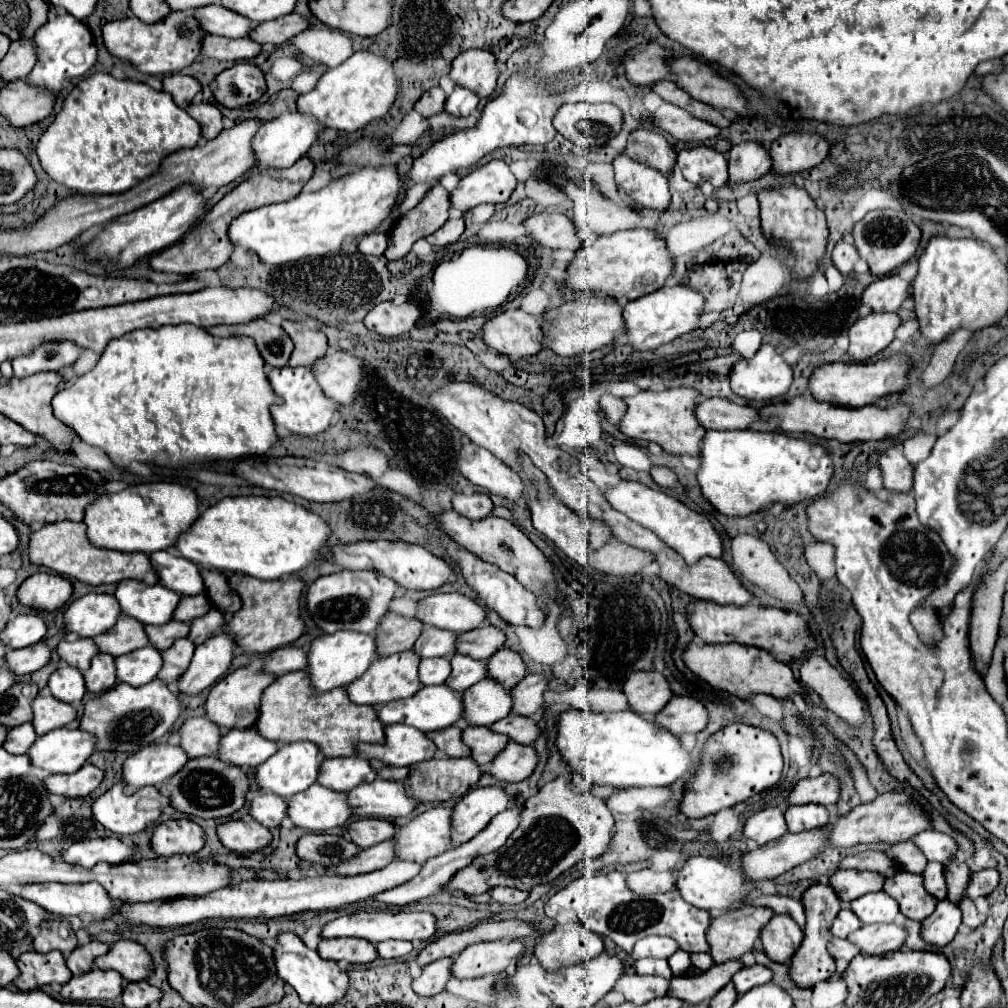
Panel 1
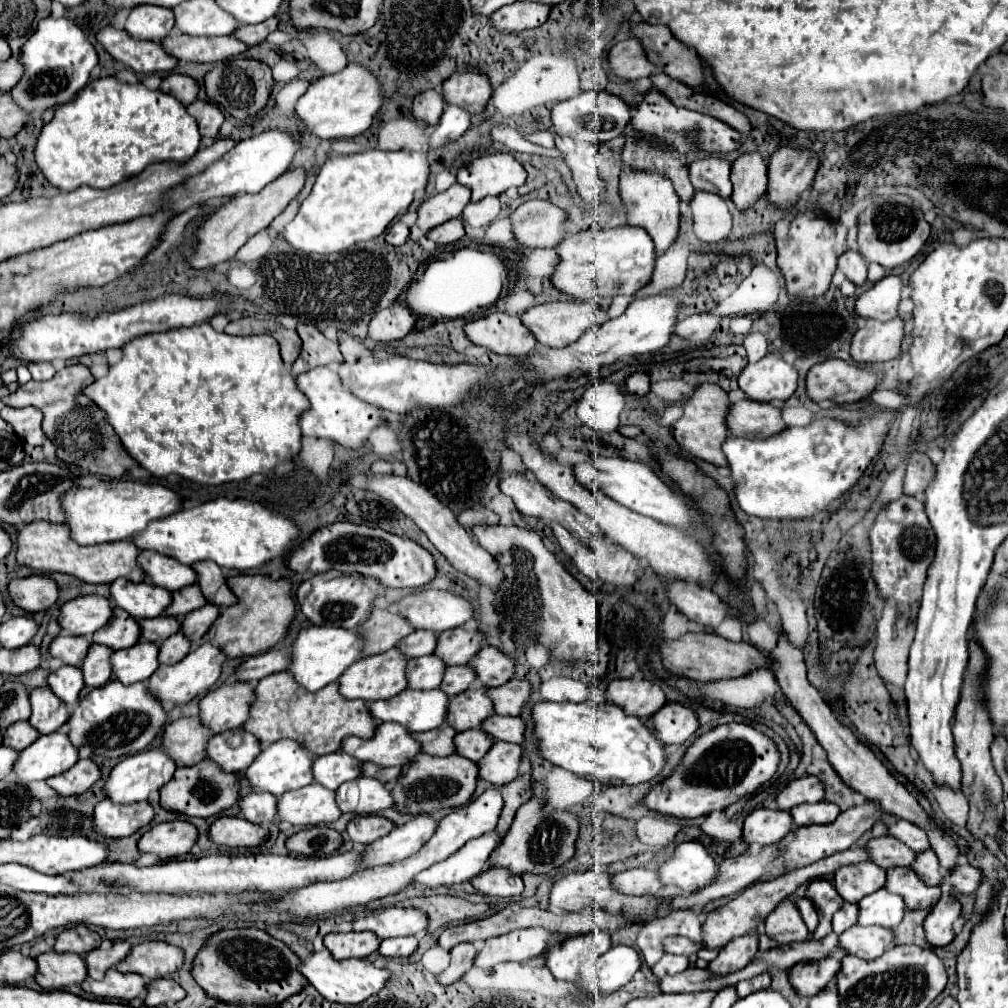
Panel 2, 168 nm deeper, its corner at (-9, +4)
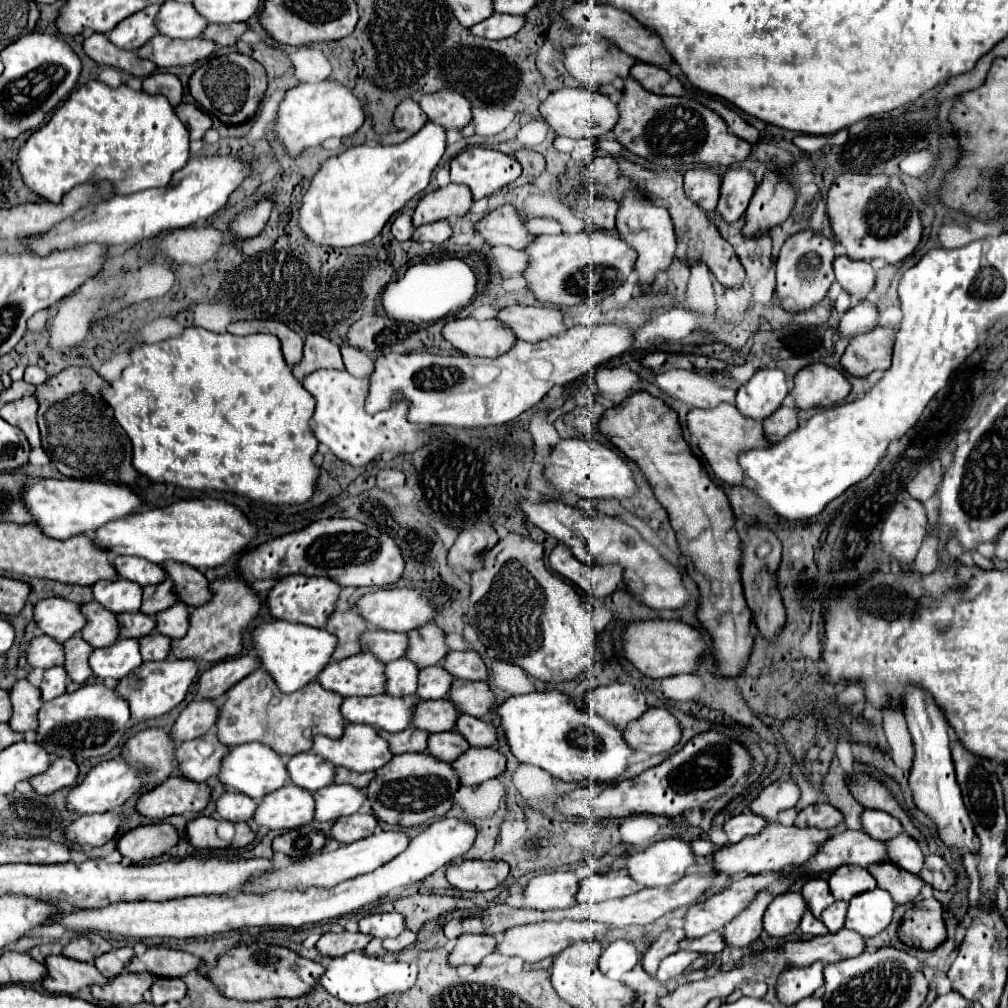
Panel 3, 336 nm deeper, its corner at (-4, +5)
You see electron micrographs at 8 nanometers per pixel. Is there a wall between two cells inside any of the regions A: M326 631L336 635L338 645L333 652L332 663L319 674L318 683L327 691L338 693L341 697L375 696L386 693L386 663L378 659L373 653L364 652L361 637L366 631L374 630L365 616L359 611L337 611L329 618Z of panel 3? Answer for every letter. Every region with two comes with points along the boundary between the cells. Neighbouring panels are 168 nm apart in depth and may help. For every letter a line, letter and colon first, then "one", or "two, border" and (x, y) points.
A: two, border (363, 652), (342, 659), (332, 660)

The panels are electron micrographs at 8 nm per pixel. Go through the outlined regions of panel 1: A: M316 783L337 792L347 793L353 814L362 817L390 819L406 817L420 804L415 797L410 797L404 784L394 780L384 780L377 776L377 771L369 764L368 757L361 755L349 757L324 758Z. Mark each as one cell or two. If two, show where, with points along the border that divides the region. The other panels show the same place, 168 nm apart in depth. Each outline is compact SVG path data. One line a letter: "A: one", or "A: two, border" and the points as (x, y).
A: two, border (377, 777), (371, 781), (365, 781), (356, 785), (347, 793)

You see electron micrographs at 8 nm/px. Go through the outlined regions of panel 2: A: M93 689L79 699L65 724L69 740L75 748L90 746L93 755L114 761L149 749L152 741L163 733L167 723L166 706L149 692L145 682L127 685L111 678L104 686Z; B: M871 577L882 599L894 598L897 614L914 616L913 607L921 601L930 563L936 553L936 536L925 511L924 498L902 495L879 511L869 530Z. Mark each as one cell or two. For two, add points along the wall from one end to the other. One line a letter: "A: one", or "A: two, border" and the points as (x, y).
A: one
B: one

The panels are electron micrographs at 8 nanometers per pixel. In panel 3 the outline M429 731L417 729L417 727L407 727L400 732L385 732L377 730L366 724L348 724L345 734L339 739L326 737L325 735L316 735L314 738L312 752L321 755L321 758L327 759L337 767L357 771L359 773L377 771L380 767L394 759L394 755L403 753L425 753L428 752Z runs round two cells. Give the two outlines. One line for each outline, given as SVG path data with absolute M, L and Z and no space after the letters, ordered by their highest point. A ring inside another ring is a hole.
M348 724L345 734L339 739L326 737L325 735L316 735L314 738L312 752L321 755L321 758L327 759L337 767L357 771L359 773L377 771L380 767L394 759L394 753L389 748L389 742L381 738L377 729L366 724Z
M407 727L400 732L385 732L378 730L381 738L389 742L389 748L394 755L403 753L425 753L428 752L429 731L417 729L417 727Z

